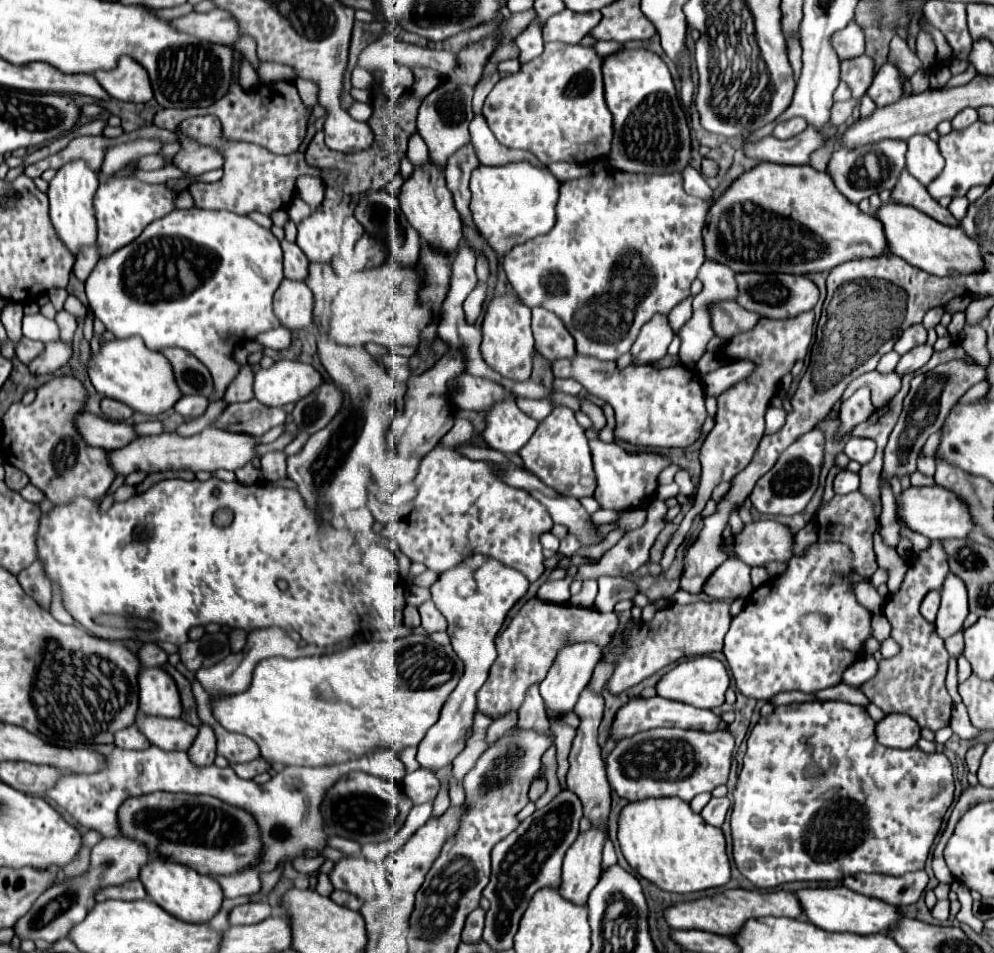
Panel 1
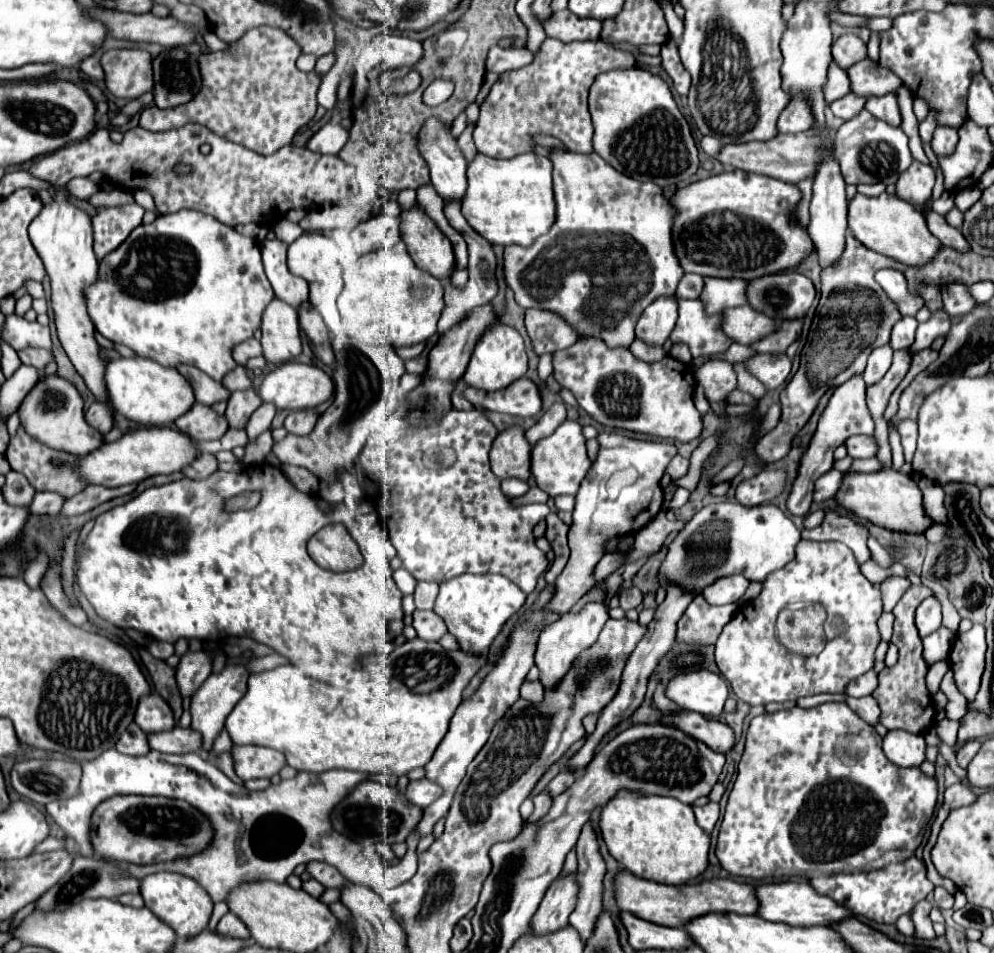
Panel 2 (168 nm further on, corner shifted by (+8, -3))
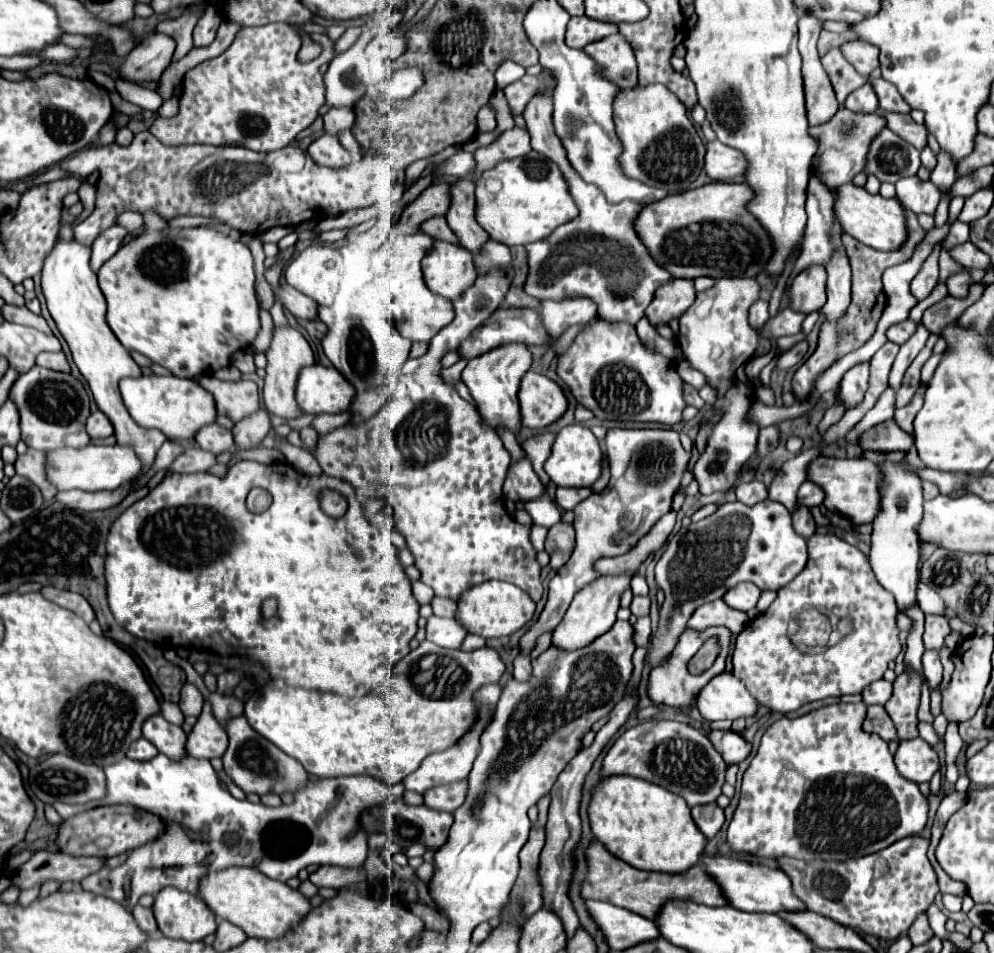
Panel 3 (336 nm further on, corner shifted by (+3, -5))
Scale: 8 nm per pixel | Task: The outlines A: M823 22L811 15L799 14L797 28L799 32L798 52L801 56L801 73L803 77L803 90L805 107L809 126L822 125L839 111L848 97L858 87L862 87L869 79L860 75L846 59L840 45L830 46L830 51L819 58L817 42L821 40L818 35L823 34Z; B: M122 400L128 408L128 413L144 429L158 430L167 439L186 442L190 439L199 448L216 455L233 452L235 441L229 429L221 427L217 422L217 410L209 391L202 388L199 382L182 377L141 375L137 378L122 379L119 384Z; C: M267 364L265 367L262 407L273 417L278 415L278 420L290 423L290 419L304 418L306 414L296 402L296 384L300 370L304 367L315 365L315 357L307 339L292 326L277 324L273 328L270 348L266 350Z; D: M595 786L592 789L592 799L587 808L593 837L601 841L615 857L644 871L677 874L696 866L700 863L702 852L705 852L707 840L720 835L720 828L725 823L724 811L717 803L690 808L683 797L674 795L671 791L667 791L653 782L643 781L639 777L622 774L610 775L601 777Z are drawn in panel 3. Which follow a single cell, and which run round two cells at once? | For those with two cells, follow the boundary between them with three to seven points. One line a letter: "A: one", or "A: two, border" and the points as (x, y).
A: two, border (821, 58), (820, 62), (823, 70), (829, 79), (837, 103), (840, 106)
B: two, border (215, 422), (203, 427), (195, 435), (193, 441)
C: one
D: two, border (691, 808), (691, 819), (706, 840)

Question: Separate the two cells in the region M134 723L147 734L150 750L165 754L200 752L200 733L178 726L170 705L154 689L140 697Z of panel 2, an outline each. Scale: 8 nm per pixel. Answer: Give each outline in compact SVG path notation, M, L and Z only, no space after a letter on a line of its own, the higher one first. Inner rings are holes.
M154 689L144 697L140 697L134 723L146 734L168 731L177 725L170 705Z
M178 725L168 731L147 734L150 750L165 754L200 752L202 740L198 731Z

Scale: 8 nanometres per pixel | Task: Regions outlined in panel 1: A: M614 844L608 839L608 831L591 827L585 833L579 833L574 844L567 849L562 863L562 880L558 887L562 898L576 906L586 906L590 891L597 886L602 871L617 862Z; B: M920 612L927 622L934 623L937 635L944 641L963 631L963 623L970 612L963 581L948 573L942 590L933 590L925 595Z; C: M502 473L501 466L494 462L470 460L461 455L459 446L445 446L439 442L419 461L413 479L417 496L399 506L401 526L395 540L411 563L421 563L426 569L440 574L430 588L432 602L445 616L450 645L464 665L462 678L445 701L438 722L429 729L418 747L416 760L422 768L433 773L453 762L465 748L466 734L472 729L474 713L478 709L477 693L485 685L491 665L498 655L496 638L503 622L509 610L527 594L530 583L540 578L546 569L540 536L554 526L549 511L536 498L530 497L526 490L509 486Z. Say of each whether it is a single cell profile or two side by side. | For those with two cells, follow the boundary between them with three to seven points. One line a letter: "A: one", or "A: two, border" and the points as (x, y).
A: two, border (607, 839), (603, 842), (601, 850), (601, 871)
B: two, border (940, 591), (940, 603), (934, 622)
C: two, border (440, 575), (470, 555), (479, 554), (513, 567), (529, 583)

